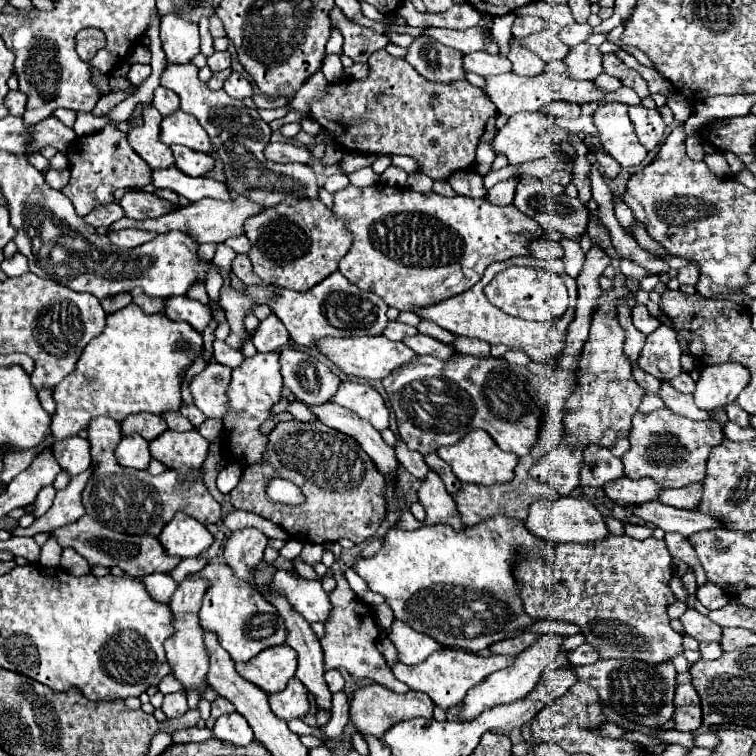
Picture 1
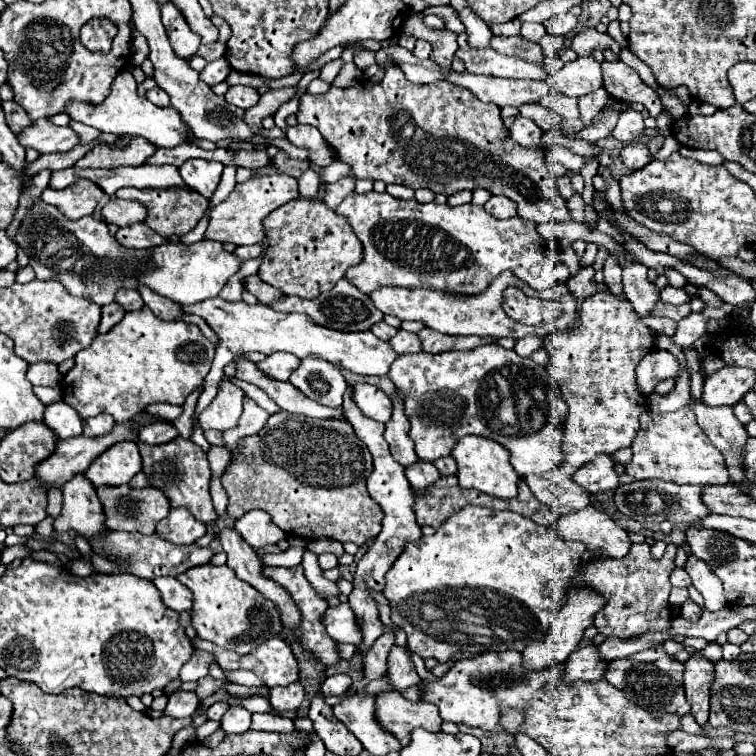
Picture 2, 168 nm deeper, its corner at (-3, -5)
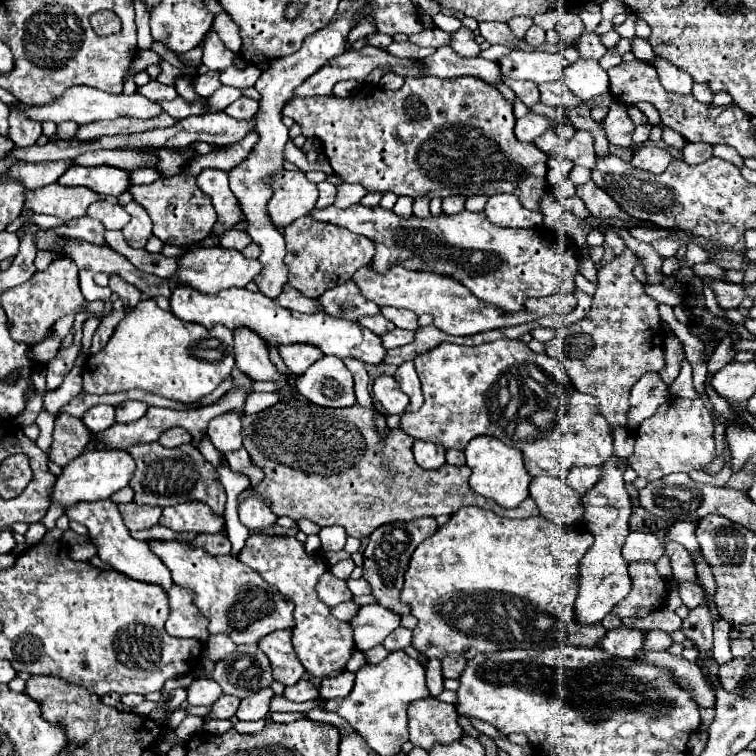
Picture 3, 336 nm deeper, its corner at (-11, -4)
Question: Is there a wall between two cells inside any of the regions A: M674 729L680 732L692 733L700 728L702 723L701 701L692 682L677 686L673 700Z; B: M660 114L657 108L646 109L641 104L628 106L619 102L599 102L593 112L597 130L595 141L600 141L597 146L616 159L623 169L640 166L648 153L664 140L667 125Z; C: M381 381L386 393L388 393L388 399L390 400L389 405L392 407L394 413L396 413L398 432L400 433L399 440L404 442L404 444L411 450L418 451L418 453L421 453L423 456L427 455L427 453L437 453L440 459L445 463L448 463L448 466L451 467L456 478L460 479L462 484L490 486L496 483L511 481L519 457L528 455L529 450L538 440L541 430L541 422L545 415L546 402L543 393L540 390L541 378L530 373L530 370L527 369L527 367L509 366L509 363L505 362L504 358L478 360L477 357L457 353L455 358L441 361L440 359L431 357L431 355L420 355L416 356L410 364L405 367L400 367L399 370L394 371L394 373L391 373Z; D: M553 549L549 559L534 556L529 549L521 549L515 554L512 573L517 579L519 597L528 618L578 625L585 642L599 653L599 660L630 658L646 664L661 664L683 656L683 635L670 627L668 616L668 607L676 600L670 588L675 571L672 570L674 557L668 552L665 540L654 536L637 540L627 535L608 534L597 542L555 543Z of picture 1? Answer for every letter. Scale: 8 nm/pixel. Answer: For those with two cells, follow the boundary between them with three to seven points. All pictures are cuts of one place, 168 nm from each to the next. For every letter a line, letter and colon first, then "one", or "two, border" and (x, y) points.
A: one
B: two, border (628, 106), (627, 114), (635, 135), (648, 152)
C: two, border (435, 452), (441, 445), (455, 442), (473, 428), (481, 428), (501, 448), (518, 458)
D: one

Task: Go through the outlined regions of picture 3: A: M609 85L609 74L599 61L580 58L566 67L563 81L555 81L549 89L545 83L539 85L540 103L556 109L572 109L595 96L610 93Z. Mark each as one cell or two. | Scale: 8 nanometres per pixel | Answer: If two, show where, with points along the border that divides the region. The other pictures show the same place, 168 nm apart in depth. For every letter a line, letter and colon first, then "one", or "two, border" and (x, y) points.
A: two, border (563, 81), (572, 92), (582, 101)

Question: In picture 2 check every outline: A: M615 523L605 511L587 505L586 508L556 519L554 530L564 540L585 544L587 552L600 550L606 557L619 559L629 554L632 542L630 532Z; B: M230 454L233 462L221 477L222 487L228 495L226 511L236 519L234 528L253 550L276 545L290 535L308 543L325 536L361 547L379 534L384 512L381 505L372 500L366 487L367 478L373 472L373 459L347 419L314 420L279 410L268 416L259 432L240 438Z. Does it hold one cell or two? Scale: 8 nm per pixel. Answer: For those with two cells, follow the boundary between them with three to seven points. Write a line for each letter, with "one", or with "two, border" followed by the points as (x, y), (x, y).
A: one
B: two, border (236, 519), (250, 509), (262, 509), (287, 536)

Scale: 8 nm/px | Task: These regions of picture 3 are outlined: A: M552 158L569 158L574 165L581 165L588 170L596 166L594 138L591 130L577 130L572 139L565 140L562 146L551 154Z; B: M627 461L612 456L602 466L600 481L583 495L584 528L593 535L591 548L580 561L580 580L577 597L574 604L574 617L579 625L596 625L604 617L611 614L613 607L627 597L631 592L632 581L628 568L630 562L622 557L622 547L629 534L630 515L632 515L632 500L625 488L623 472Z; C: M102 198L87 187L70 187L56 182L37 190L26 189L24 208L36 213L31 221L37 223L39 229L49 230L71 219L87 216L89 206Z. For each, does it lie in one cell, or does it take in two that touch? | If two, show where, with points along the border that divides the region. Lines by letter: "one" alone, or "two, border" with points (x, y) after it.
A: one
B: one
C: two, border (36, 214), (39, 212), (51, 214), (66, 221)

